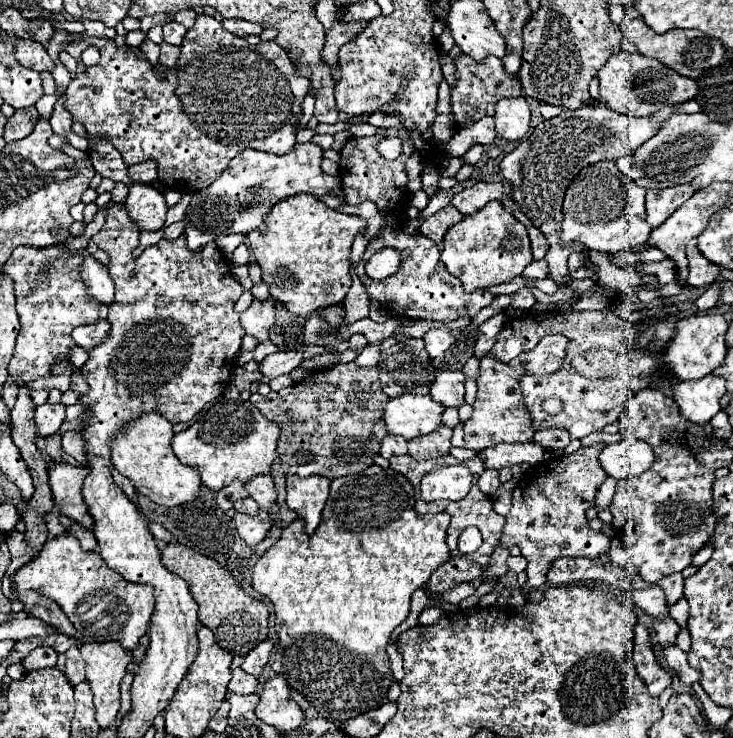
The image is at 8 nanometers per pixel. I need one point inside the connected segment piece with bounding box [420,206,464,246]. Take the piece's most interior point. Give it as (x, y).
(435, 227)

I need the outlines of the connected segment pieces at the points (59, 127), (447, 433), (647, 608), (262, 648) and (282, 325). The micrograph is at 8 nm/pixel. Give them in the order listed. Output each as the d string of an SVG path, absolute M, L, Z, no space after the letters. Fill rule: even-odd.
M60 94L60 100L56 102L54 106L54 112L52 112L52 118L50 118L50 124L52 124L52 130L60 136L66 136L70 132L70 124L72 124L72 116L68 114L68 110L64 108L64 94Z
M442 424L432 434L410 440L408 454L416 460L434 460L446 456L450 454L450 440L452 440L452 430Z
M650 586L650 588L644 588L644 590L634 590L632 596L634 596L638 608L642 608L646 614L650 614L650 616L654 616L658 620L670 618L666 596L664 596L664 590L660 586Z
M270 640L260 642L260 644L244 658L244 662L242 662L240 668L242 668L246 674L260 676L262 670L264 670L264 666L266 666L266 662L268 662L268 658L270 658L270 650L272 649L273 643L270 642Z
M278 304L278 308L276 308L276 322L270 328L270 340L282 352L294 350L304 340L304 324L306 324L306 318L290 314L290 312L284 310L284 306Z

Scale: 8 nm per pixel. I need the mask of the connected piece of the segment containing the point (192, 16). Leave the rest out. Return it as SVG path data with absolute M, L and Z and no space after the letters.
M182 10L182 12L172 14L172 18L174 18L176 22L180 22L182 26L190 28L190 26L194 26L194 22L196 22L196 12L194 12L194 10Z

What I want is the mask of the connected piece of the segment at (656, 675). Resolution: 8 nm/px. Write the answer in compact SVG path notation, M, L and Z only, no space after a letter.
M644 624L636 626L636 636L634 636L634 650L632 650L632 660L636 664L636 670L640 678L646 682L648 692L652 696L660 696L664 688L672 684L672 674L666 672L654 656L652 644L650 644L650 630Z

